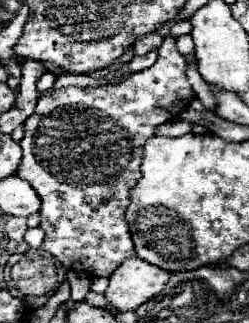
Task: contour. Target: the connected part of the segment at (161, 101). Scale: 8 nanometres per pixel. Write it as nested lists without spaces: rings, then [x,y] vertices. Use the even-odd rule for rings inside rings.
[[[170,36],[164,38],[152,68],[136,72],[120,84],[92,88],[68,86],[40,96],[34,114],[24,122],[26,134],[20,142],[24,156],[18,170],[18,176],[30,182],[42,198],[40,228],[46,232],[46,238],[40,248],[58,258],[66,268],[72,268],[74,262],[78,262],[78,270],[90,276],[110,276],[126,258],[132,258],[136,252],[124,210],[130,202],[132,186],[142,176],[140,164],[144,144],[154,136],[156,126],[172,122],[194,96],[196,94],[186,78],[186,60],[176,50],[176,40]]]

